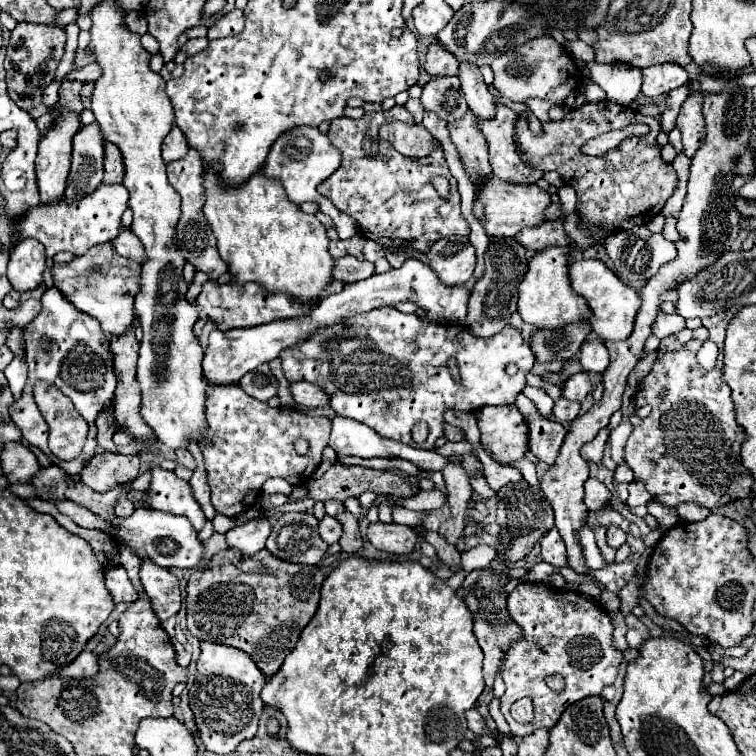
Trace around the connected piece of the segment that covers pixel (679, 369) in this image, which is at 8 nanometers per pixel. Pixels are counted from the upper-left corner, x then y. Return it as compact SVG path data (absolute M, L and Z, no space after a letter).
M731 310L703 318L709 340L719 346L719 358L713 370L705 370L697 362L697 350L703 342L689 340L677 352L663 352L635 394L637 408L649 404L651 414L647 418L639 418L637 414L629 418L633 432L623 448L623 458L635 474L635 482L643 482L651 500L663 506L677 508L685 502L697 502L713 510L751 494L753 476L741 464L739 456L745 430L735 420L731 392L723 380L723 340L731 318Z

